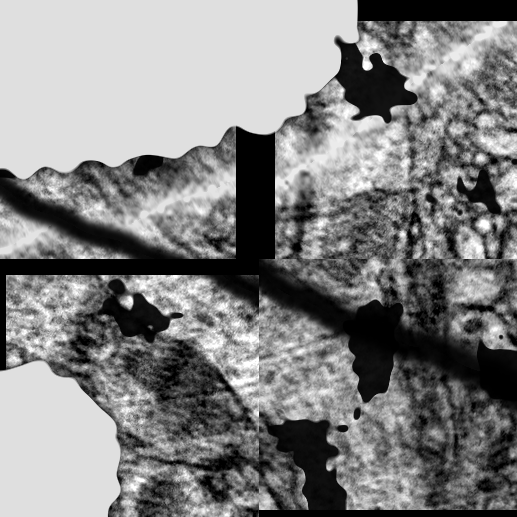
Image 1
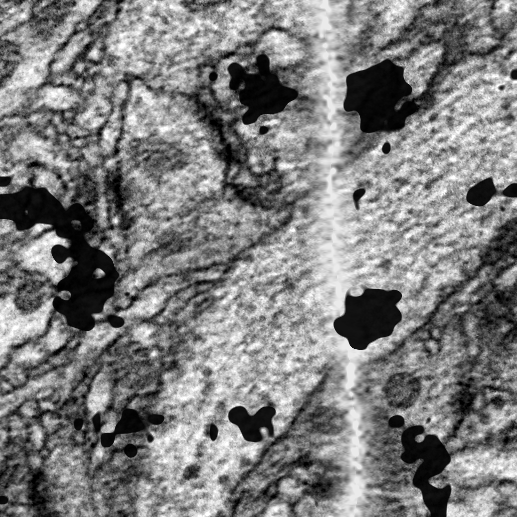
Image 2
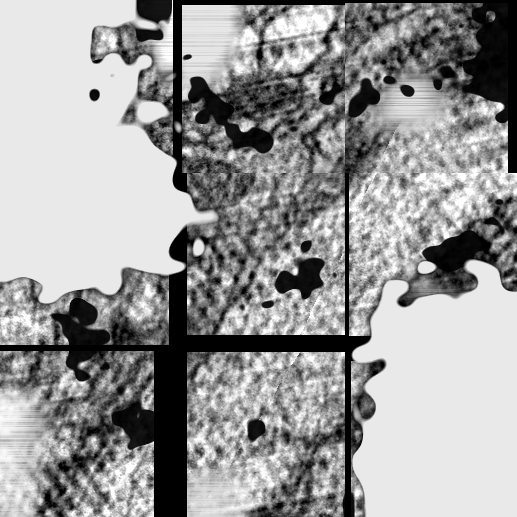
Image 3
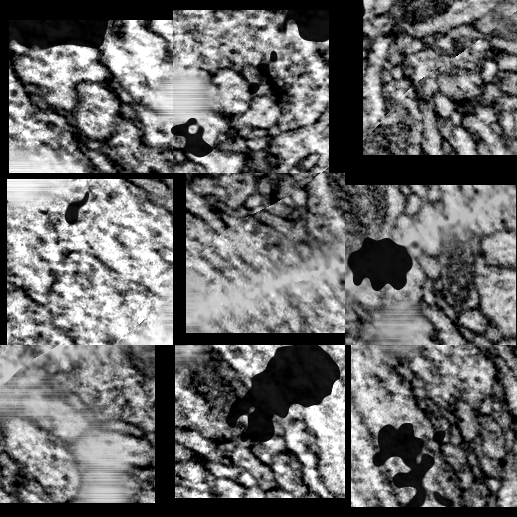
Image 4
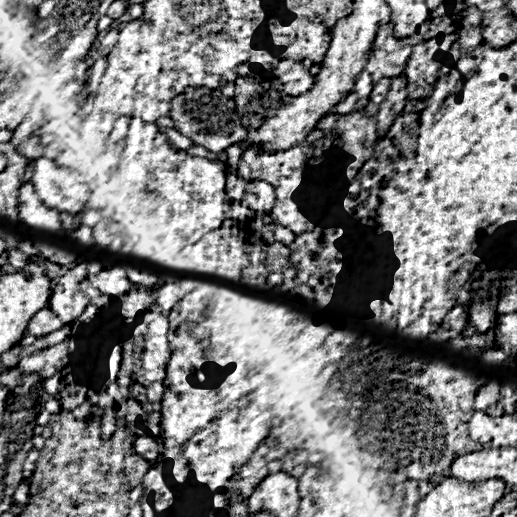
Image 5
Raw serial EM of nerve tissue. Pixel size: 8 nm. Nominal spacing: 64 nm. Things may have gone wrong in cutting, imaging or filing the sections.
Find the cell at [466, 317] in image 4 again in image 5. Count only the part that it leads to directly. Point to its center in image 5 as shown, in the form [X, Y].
[114, 282]

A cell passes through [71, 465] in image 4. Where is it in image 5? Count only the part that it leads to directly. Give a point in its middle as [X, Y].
[456, 505]

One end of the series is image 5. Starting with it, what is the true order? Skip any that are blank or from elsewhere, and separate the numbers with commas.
5, 2, 1, 3, 4

